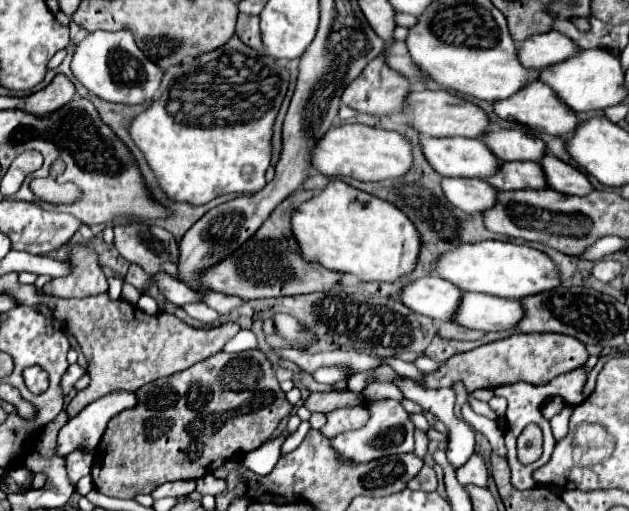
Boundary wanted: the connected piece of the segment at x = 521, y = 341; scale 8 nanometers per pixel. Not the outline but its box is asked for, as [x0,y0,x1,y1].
[418,333,588,391]

